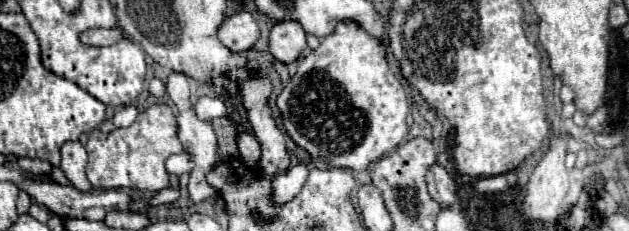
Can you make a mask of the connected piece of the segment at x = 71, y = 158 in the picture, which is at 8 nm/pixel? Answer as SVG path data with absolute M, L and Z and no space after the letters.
M64 142L62 144L62 164L60 170L66 174L66 178L80 190L80 192L92 192L92 184L88 182L84 170L86 170L88 154L86 148L80 142Z

